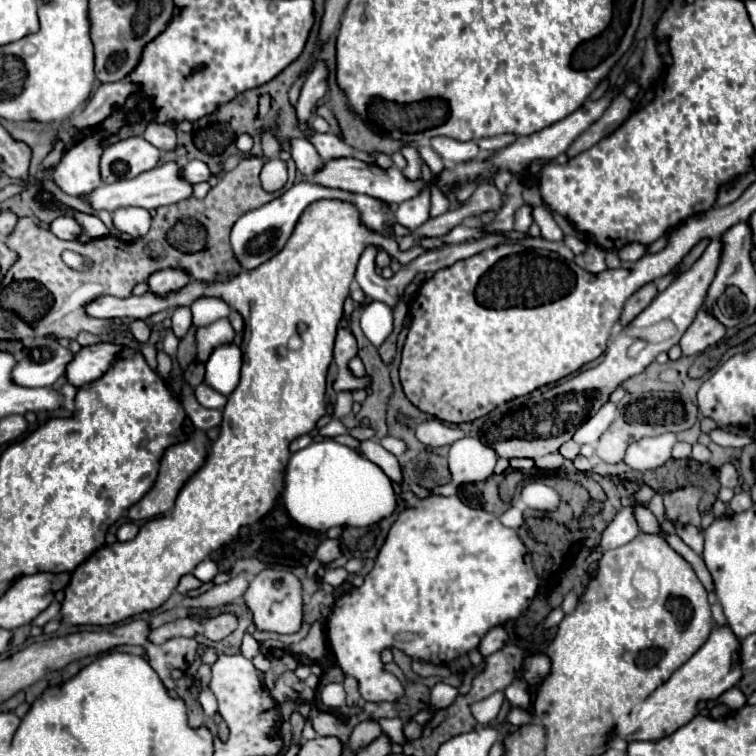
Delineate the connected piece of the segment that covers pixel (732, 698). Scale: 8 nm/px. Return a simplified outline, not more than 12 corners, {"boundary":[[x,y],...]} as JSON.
{"boundary":[[732,688],[720,696],[730,710],[740,710],[746,696],[740,688]]}

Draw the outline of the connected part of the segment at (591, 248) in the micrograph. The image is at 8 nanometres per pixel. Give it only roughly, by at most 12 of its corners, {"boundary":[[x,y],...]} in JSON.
{"boundary":[[590,242],[582,254],[574,256],[580,268],[600,274],[606,270],[604,252]]}

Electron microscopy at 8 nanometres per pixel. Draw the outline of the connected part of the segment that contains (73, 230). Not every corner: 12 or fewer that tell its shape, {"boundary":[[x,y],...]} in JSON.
{"boundary":[[58,216],[50,232],[62,240],[76,240],[82,228],[72,216]]}

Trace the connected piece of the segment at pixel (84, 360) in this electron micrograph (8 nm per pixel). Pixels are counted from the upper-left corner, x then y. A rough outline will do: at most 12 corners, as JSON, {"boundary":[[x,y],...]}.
{"boundary":[[124,346],[82,348],[66,368],[80,388],[104,376]]}

